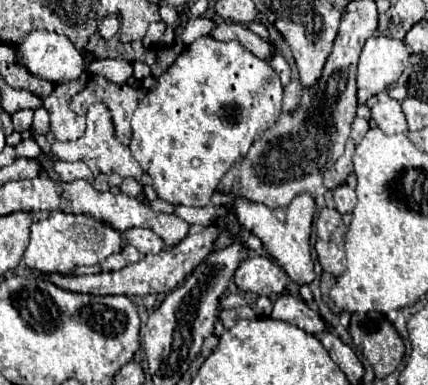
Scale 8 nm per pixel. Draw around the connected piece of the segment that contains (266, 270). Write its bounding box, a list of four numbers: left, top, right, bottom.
[234,255,288,295]

